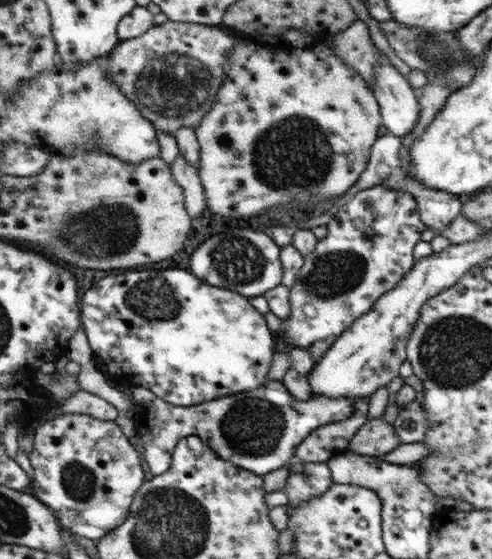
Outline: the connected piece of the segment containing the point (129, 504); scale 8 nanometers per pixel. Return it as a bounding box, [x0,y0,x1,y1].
[29,414,147,542]

